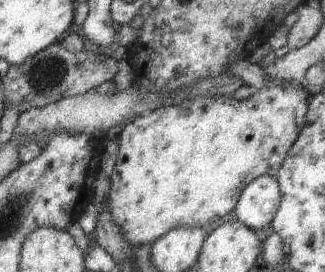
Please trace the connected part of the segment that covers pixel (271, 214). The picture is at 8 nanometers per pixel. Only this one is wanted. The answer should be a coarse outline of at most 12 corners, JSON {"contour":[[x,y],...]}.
{"contour":[[259,176],[241,192],[235,216],[256,233],[280,204],[277,178]]}

